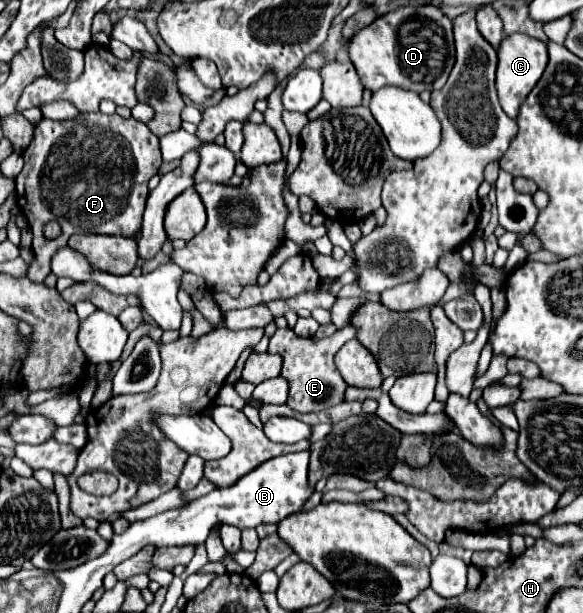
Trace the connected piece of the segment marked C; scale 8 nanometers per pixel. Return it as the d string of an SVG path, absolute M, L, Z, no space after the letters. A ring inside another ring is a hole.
M514 33L514 35L506 35L498 47L498 69L496 69L496 89L498 89L498 97L500 97L500 105L504 109L504 113L510 119L518 117L520 105L526 101L526 97L530 95L530 91L534 89L534 85L540 81L544 69L548 63L548 53L546 53L546 43L532 39L528 35L522 33Z

